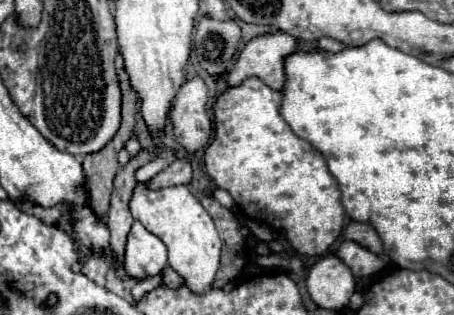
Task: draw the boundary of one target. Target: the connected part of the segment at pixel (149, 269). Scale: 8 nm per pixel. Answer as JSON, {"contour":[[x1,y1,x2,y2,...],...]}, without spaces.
{"contour":[[134,221,124,255,124,269,134,279,158,275,166,265,166,245,160,237,150,233,140,221]]}

